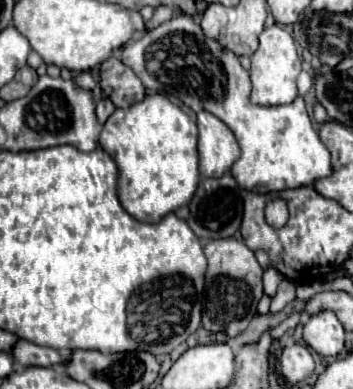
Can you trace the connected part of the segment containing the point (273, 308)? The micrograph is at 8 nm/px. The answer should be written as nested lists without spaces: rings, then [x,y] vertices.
[[[282,279],[282,283],[278,285],[278,293],[270,303],[270,313],[280,313],[290,301],[294,301],[296,293],[294,293],[294,283],[288,279]]]

